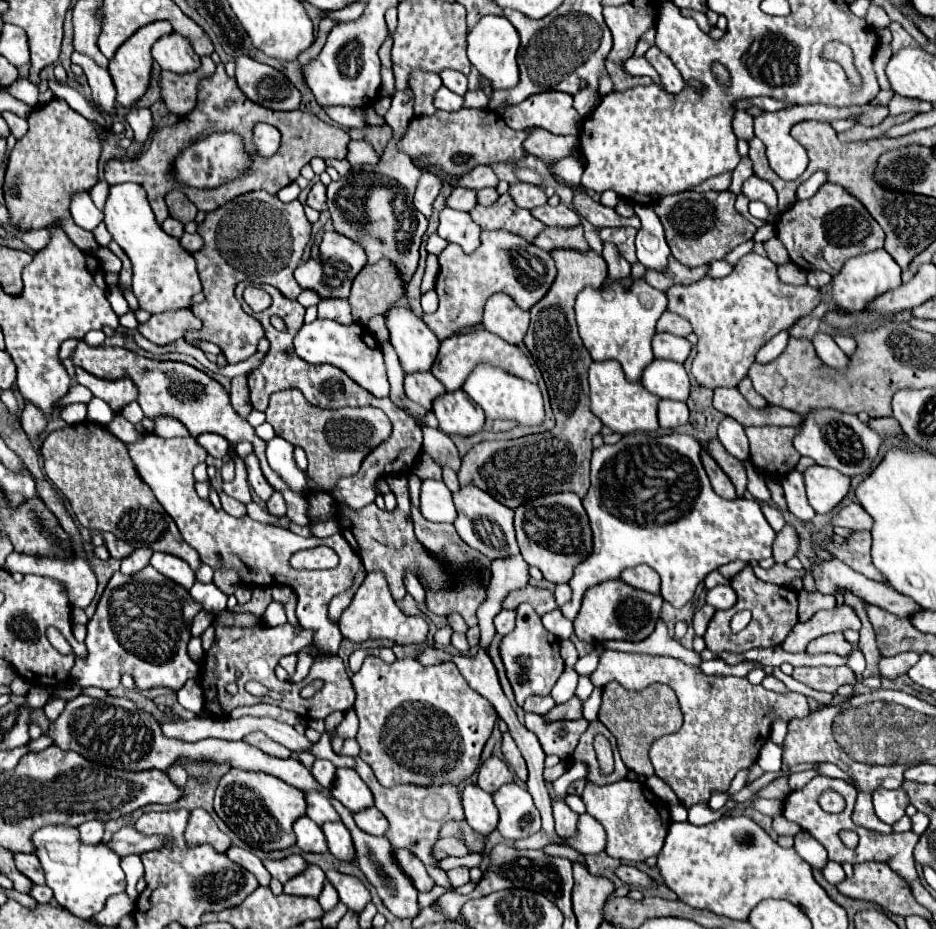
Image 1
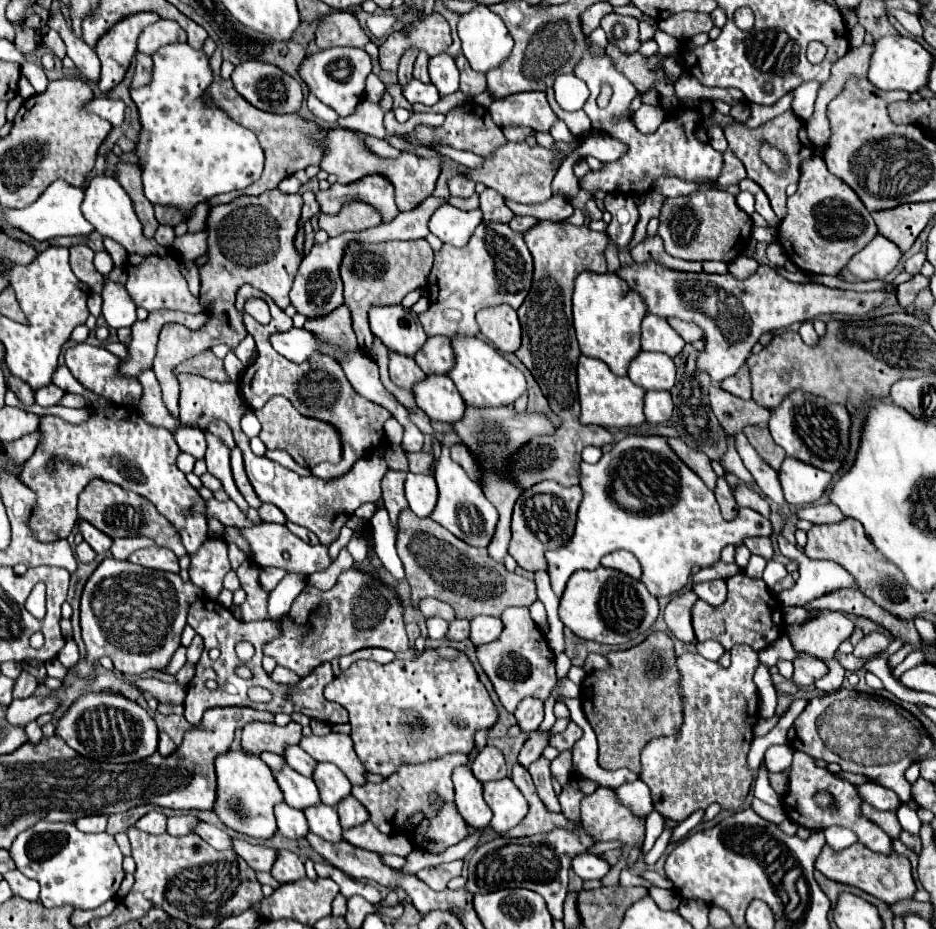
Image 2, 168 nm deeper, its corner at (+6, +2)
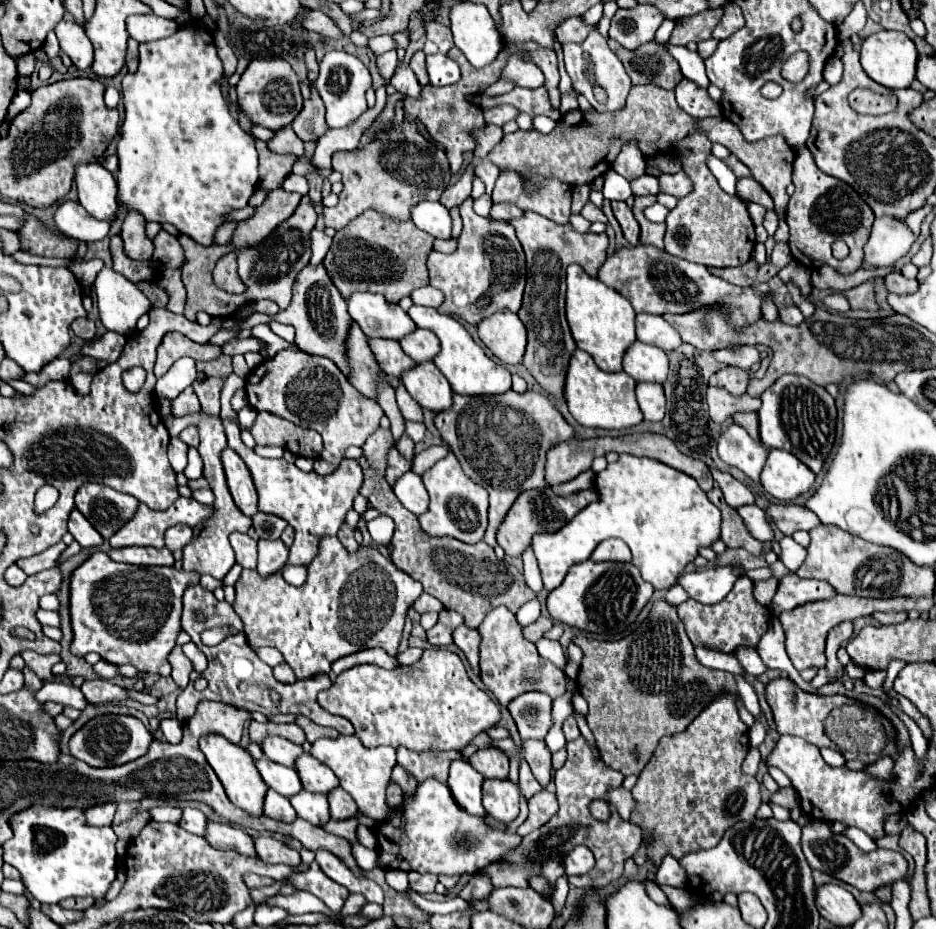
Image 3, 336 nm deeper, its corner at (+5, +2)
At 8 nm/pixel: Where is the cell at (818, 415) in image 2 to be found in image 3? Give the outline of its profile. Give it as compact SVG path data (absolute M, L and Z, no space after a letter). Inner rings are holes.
M780 376L770 390L762 396L762 408L758 410L760 418L760 438L770 448L780 448L794 454L802 460L814 474L818 474L828 458L834 438L836 438L836 402L818 384L810 382L804 376Z

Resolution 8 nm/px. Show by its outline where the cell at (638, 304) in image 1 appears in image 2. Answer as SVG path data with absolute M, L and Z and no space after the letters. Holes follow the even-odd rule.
M581 272L575 278L573 292L573 326L579 340L579 348L585 356L603 360L609 370L617 376L627 374L629 362L641 350L641 320L647 314L647 306L639 294L635 294L615 274L593 274Z

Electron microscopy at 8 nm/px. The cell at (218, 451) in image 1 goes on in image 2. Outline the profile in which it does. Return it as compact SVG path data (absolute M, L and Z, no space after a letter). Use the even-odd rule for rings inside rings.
M179 426L175 432L173 432L173 438L177 442L177 446L181 446L183 452L195 456L195 458L203 458L205 456L205 436L201 430L197 428L189 428L189 426Z

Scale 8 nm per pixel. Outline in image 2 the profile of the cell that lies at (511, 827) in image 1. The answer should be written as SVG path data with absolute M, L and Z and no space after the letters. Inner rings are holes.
M511 778L485 782L483 798L487 806L493 810L491 828L495 832L505 834L527 816L527 800L523 798L521 790L513 784Z

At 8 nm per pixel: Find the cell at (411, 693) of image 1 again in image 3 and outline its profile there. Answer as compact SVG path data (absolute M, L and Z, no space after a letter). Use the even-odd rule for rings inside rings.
M428 648L422 658L412 666L398 666L396 670L384 670L374 664L354 666L338 674L334 684L318 694L318 704L330 714L344 716L352 722L356 736L366 748L374 746L404 746L414 752L426 750L464 750L462 754L470 758L478 748L470 744L470 740L486 732L488 728L500 722L500 710L492 702L492 698L480 690L470 678L458 654L446 648Z

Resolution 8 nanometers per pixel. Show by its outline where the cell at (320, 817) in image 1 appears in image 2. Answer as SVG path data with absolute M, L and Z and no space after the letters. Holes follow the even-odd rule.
M283 766L281 772L275 774L275 782L279 790L283 790L283 800L297 810L305 810L307 806L315 806L321 802L315 782L291 770L289 766Z

